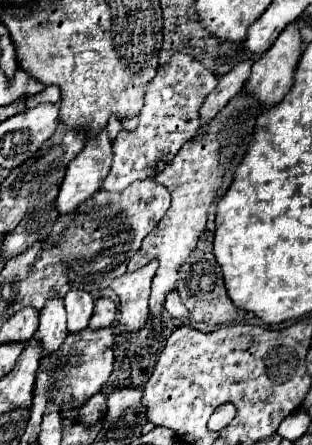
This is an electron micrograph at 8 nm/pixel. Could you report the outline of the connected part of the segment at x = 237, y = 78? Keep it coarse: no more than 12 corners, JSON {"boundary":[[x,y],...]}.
{"boundary":[[240,60],[220,76],[202,104],[202,132],[250,76],[252,60]]}

